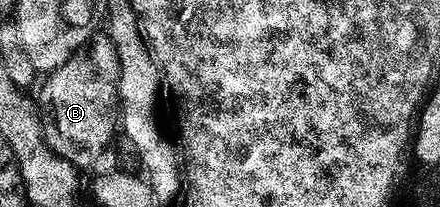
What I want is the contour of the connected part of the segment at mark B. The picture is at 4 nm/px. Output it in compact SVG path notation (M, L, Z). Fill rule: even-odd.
M99 33L85 48L74 53L65 65L59 66L46 78L48 81L41 95L41 101L45 105L43 135L54 155L67 160L77 169L84 169L83 167L91 166L106 151L119 127L119 75L119 54L116 52L115 43L108 34Z

